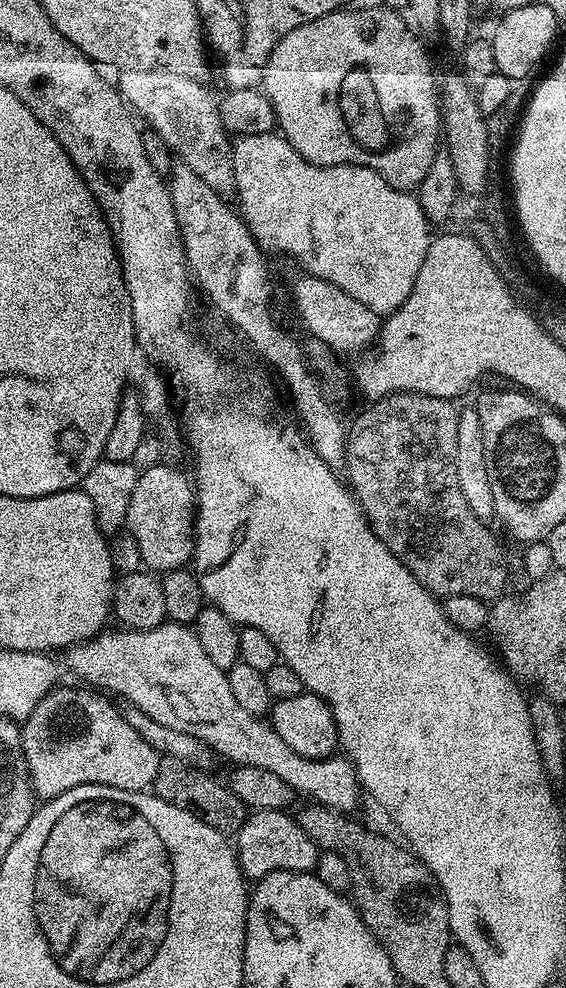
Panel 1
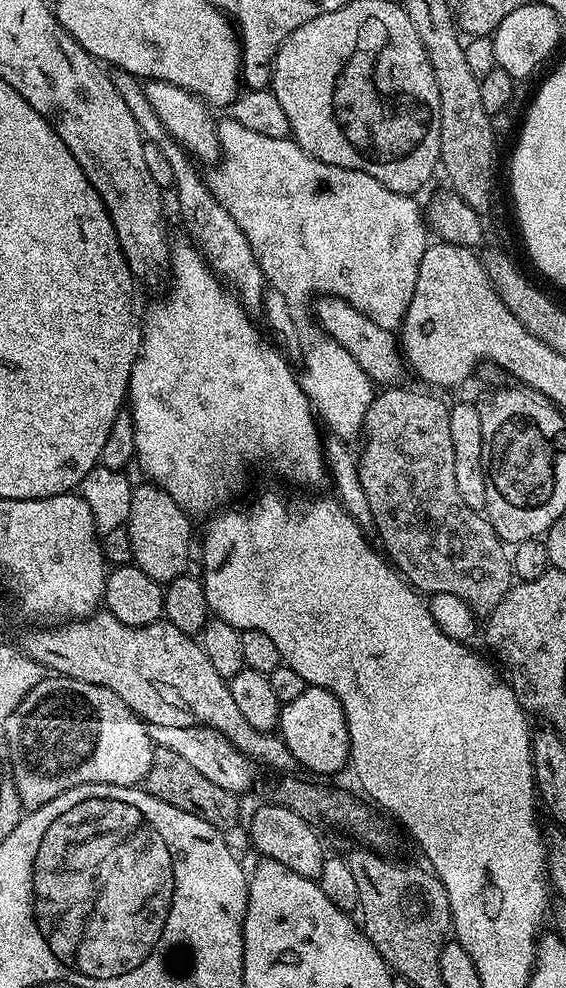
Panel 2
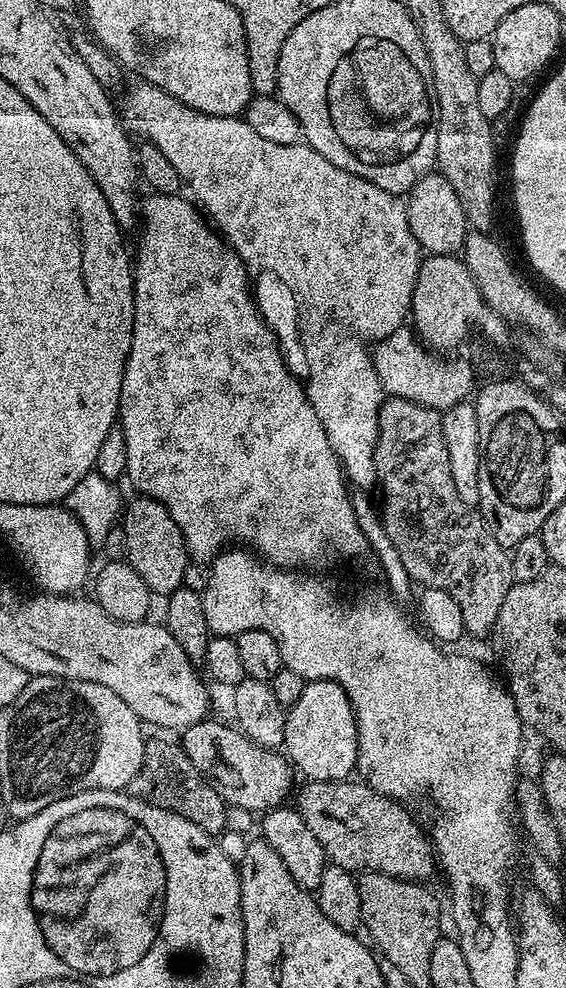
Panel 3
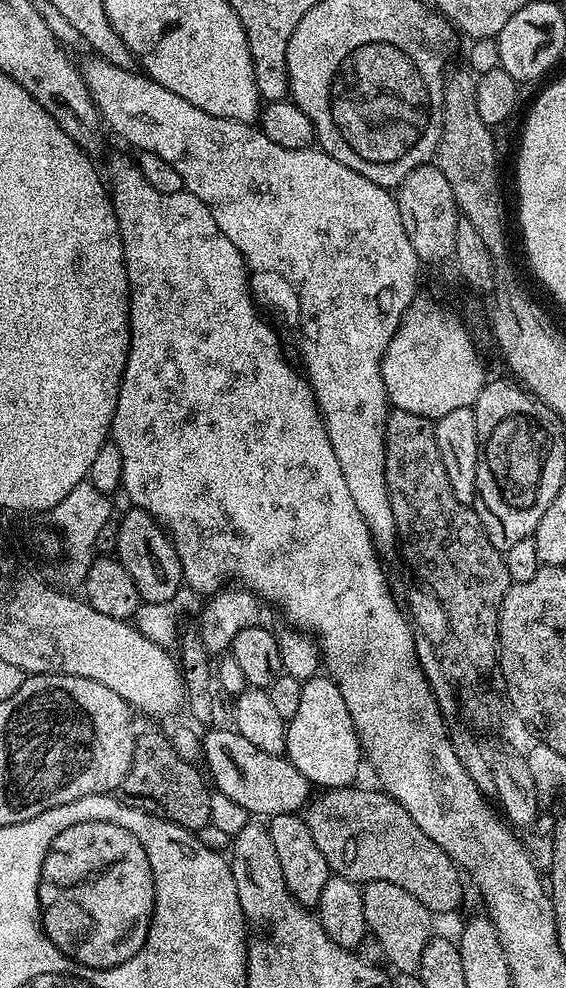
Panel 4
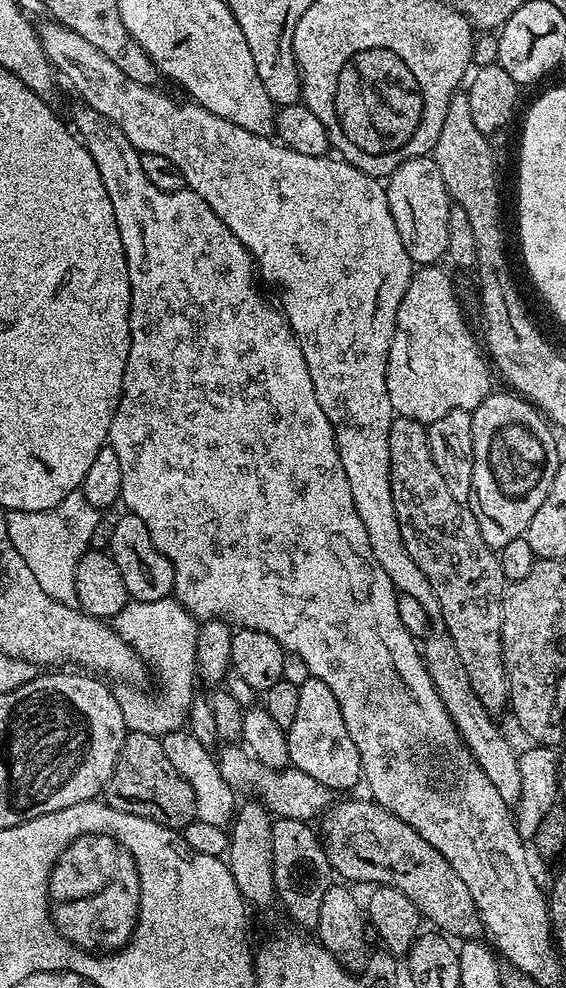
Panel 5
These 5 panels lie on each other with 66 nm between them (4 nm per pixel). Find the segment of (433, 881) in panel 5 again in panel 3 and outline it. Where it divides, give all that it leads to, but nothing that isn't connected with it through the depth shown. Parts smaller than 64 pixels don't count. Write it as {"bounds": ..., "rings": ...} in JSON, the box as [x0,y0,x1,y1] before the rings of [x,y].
{"bounds":[294,779,438,882],"rings":[[[355,779],[347,780],[308,780],[295,793],[294,807],[300,813],[302,822],[318,842],[322,842],[325,857],[331,863],[337,864],[342,870],[353,874],[377,872],[390,874],[394,878],[428,882],[438,868],[438,861],[434,855],[432,842],[427,831],[420,829],[420,824],[407,812],[401,801],[392,799],[391,796],[374,790],[366,782],[355,784]]]}

